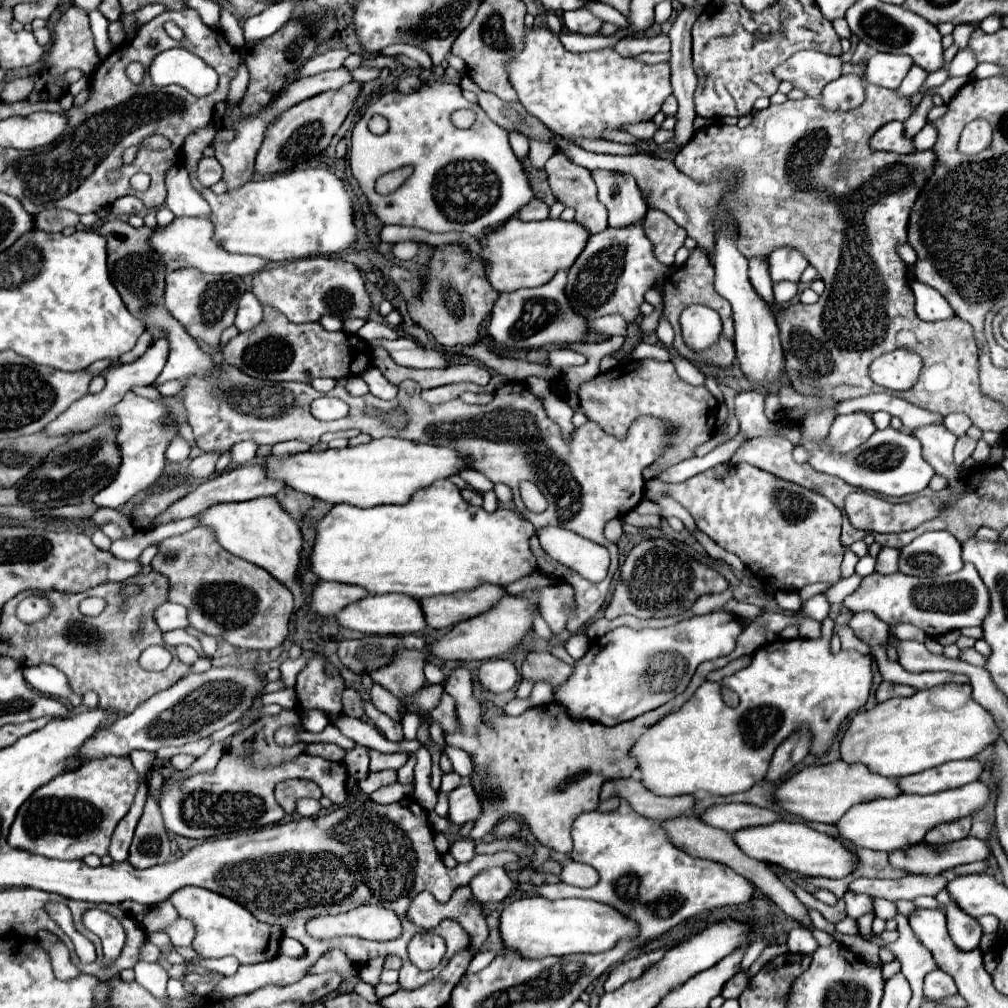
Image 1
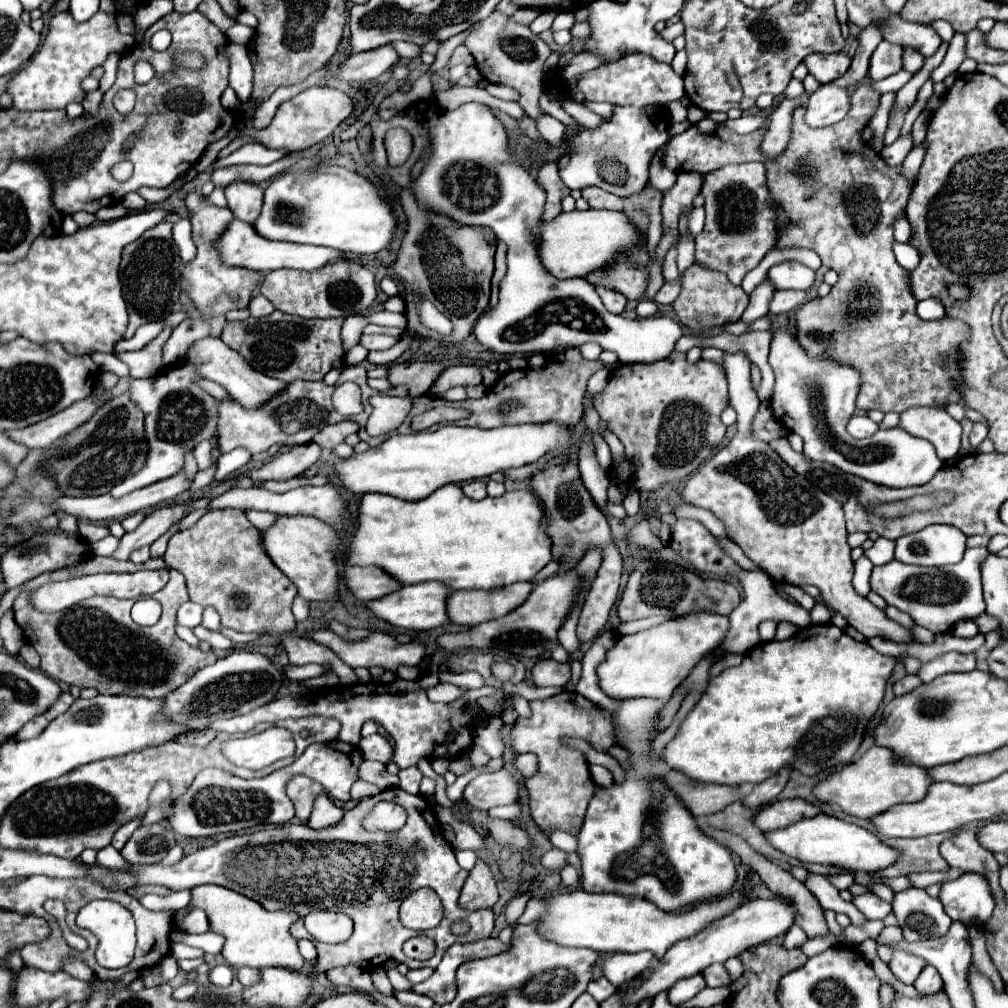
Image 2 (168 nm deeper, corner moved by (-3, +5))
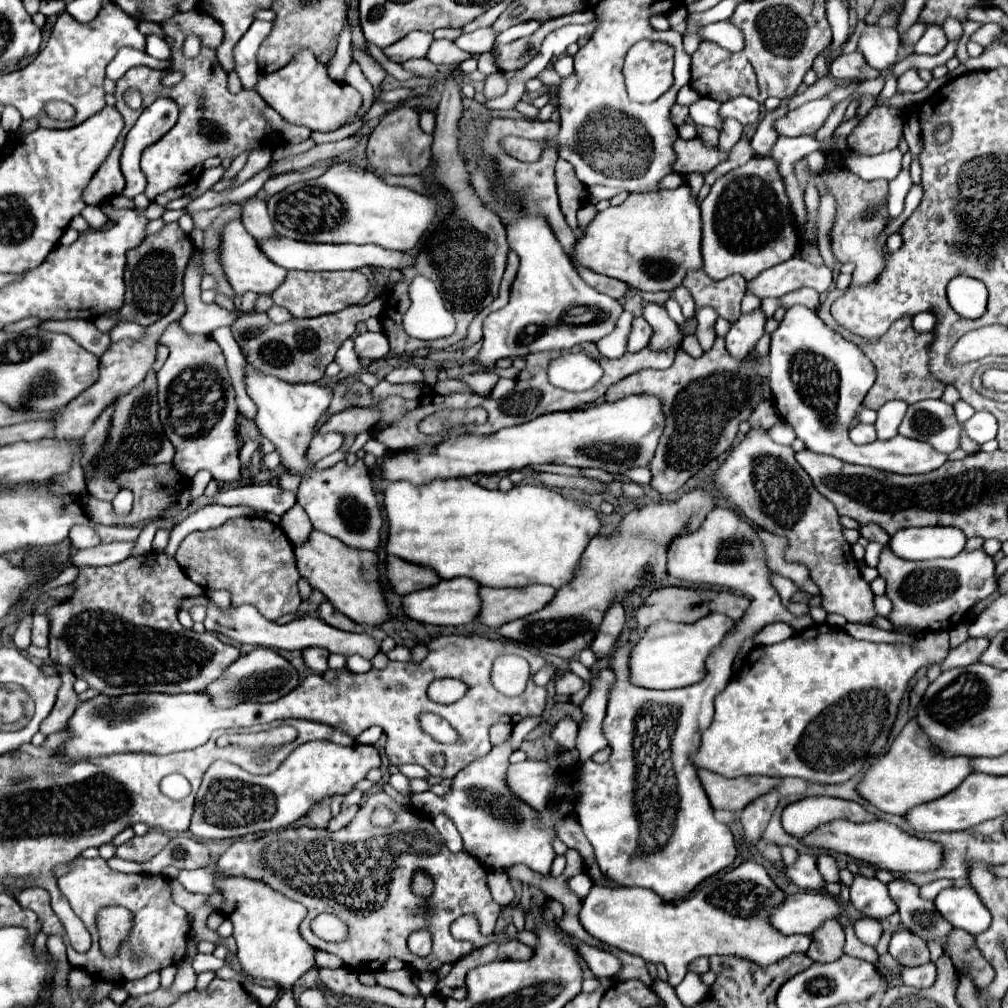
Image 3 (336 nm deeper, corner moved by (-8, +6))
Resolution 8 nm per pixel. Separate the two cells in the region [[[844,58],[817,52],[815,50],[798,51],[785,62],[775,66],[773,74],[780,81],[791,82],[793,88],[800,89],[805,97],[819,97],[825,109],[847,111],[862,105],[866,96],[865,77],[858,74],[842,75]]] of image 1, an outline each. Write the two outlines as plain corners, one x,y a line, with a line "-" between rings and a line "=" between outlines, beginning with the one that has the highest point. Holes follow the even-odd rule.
815,50
798,51
775,66
773,74
780,81
791,82
793,88
800,89
805,97
819,97
829,82
842,75
844,61
842,57
=
858,74
841,75
829,82
819,94
825,109
847,111
862,105
866,96
865,77

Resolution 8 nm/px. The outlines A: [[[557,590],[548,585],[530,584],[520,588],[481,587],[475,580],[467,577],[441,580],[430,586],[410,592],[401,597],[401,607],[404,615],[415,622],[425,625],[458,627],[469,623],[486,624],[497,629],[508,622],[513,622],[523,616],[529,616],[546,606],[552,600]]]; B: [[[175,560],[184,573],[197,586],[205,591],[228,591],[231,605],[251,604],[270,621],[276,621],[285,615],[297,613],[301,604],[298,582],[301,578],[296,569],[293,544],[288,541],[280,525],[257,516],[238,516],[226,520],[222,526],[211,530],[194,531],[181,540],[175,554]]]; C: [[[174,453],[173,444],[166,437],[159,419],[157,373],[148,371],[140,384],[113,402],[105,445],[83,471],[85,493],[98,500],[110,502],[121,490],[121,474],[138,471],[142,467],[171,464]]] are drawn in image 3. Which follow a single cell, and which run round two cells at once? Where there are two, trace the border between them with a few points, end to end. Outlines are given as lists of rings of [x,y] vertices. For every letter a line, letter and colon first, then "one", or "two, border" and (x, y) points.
A: two, border (480, 586), (478, 588), (480, 606), (476, 617), (477, 621)
B: one
C: one

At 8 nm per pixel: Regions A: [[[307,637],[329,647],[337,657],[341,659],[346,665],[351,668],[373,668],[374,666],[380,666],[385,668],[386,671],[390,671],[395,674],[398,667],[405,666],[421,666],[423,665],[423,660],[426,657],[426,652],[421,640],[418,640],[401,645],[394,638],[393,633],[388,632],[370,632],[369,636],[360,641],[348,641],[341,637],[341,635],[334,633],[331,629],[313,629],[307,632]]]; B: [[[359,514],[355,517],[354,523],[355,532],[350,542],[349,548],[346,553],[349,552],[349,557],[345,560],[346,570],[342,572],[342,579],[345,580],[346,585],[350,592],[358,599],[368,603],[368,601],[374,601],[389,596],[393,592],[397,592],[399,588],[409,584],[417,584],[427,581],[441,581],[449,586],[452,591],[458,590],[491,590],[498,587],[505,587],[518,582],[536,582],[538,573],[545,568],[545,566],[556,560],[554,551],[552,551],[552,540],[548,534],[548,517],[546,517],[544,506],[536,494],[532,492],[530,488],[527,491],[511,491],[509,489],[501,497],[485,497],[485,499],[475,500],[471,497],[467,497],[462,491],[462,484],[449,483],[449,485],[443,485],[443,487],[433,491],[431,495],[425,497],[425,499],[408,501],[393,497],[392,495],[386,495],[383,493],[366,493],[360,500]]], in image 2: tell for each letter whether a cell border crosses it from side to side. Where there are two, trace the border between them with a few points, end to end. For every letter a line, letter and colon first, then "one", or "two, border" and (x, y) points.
A: one
B: two, border (346, 566), (353, 564), (376, 564), (394, 576), (402, 585)

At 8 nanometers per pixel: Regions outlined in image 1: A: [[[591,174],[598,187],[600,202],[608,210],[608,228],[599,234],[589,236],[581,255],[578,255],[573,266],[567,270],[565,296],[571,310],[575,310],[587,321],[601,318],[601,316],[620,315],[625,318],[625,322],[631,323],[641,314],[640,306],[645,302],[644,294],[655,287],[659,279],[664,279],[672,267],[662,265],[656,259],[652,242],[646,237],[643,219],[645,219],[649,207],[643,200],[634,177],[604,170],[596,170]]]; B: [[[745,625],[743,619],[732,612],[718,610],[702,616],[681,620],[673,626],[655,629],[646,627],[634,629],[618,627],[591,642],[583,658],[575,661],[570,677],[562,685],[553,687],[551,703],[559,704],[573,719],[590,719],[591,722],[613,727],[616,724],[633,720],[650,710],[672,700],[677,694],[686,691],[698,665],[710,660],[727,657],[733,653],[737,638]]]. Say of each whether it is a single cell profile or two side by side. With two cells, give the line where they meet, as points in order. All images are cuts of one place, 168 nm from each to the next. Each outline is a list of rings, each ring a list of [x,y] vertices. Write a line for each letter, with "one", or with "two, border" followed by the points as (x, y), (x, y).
A: two, border (642, 221), (625, 227), (608, 227)
B: one

